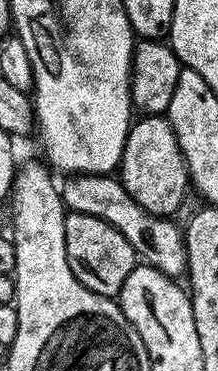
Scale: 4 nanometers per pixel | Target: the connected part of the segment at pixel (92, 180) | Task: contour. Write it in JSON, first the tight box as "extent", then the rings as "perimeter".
{"extent":[60,174,188,277],"perimeter":[[[111,174],[106,175],[74,175],[63,180],[60,187],[60,198],[64,200],[64,206],[68,211],[81,211],[82,213],[90,213],[90,217],[102,217],[102,221],[106,221],[110,225],[114,225],[114,229],[118,229],[122,233],[122,237],[126,237],[126,241],[130,241],[130,245],[136,250],[137,256],[147,266],[158,269],[162,274],[169,277],[180,277],[185,274],[188,265],[188,248],[184,246],[185,232],[180,231],[172,224],[171,218],[163,215],[155,215],[146,209],[142,209],[142,205],[138,205],[134,201],[134,197],[130,197],[130,193],[126,193],[126,189],[120,184],[119,178],[113,177]]]}

